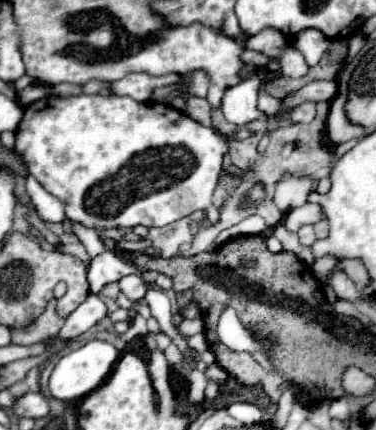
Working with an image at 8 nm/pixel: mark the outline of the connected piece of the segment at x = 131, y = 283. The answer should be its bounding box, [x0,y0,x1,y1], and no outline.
[119,276,145,302]

